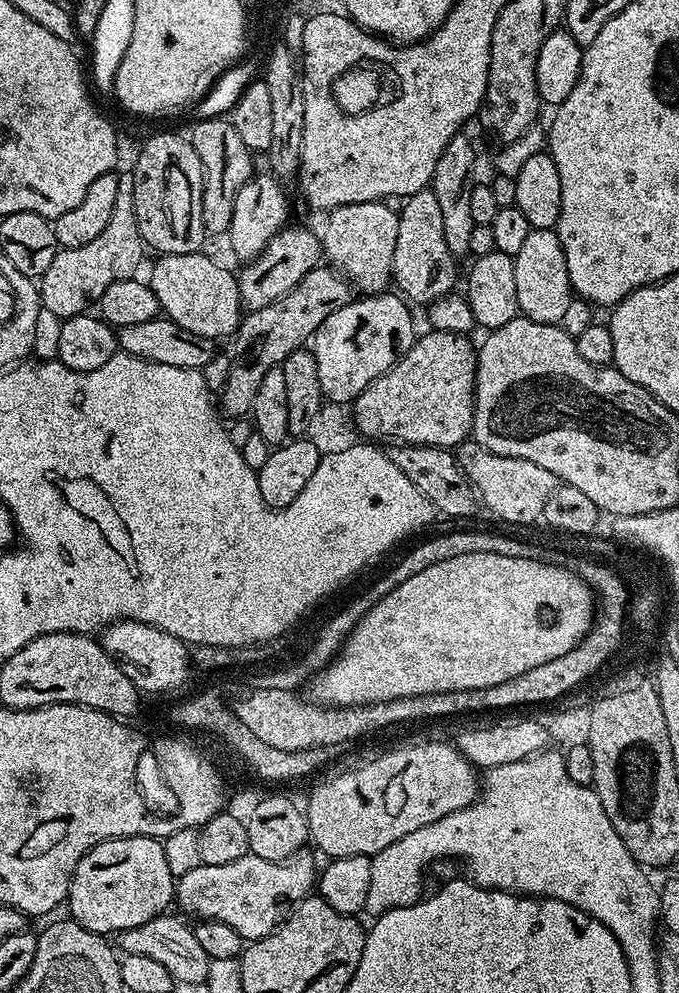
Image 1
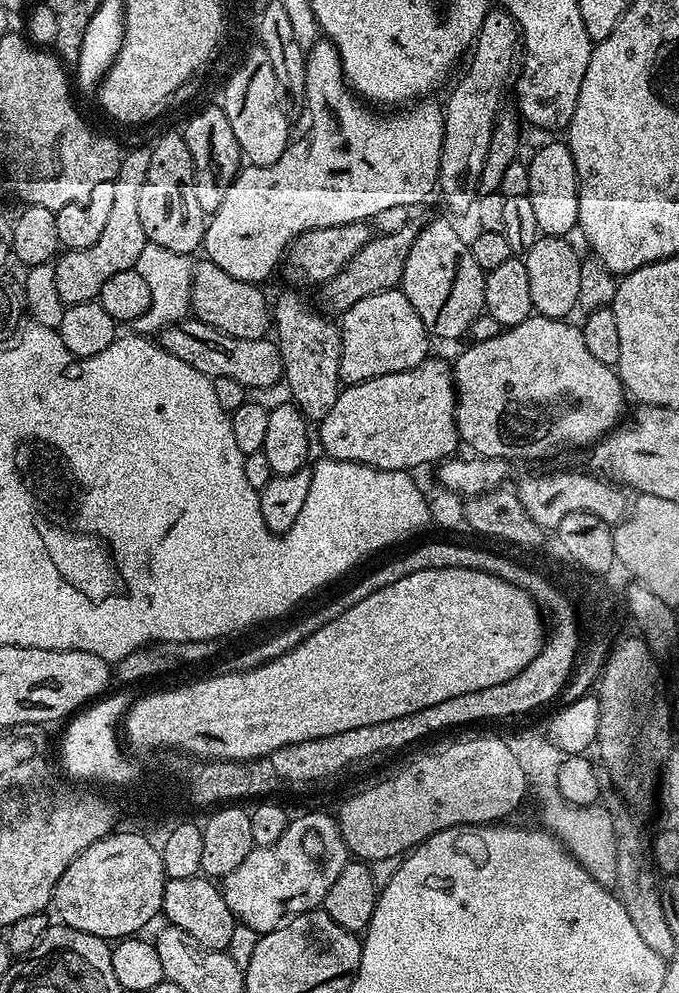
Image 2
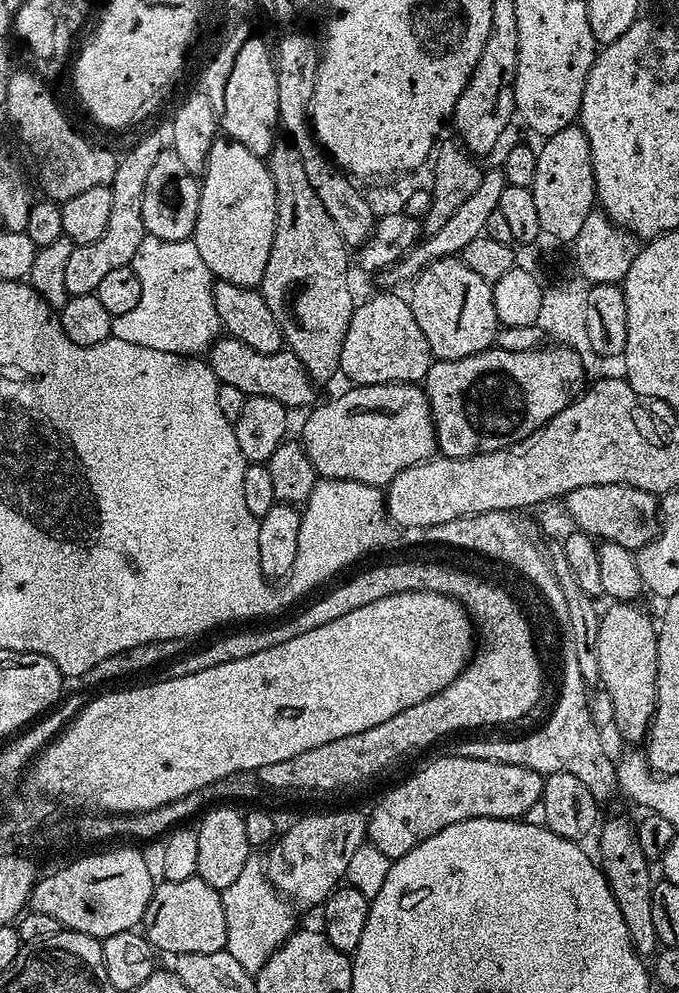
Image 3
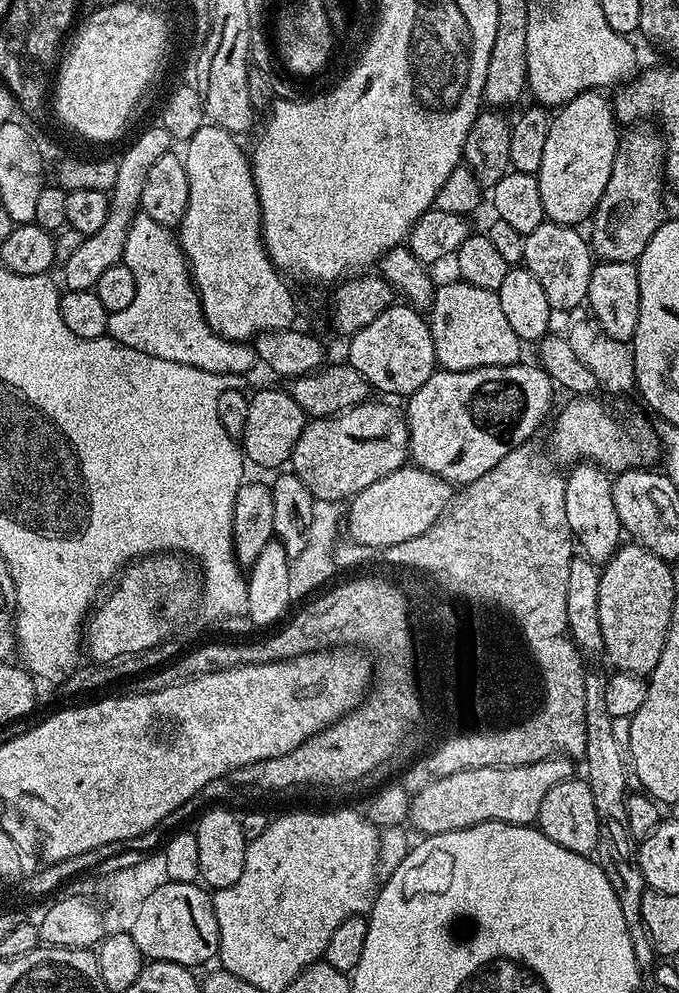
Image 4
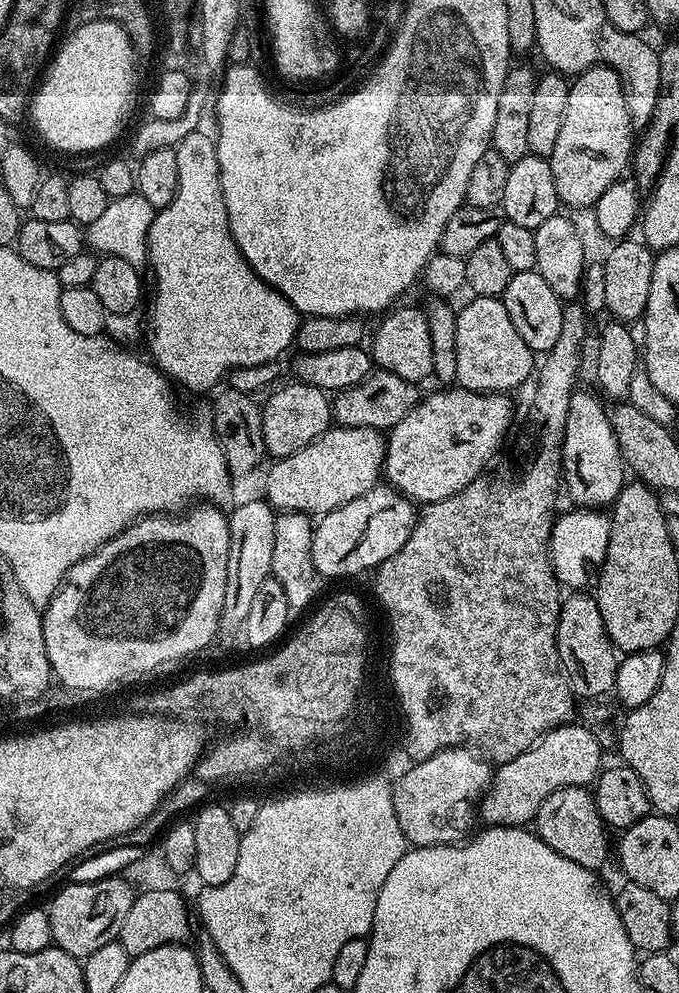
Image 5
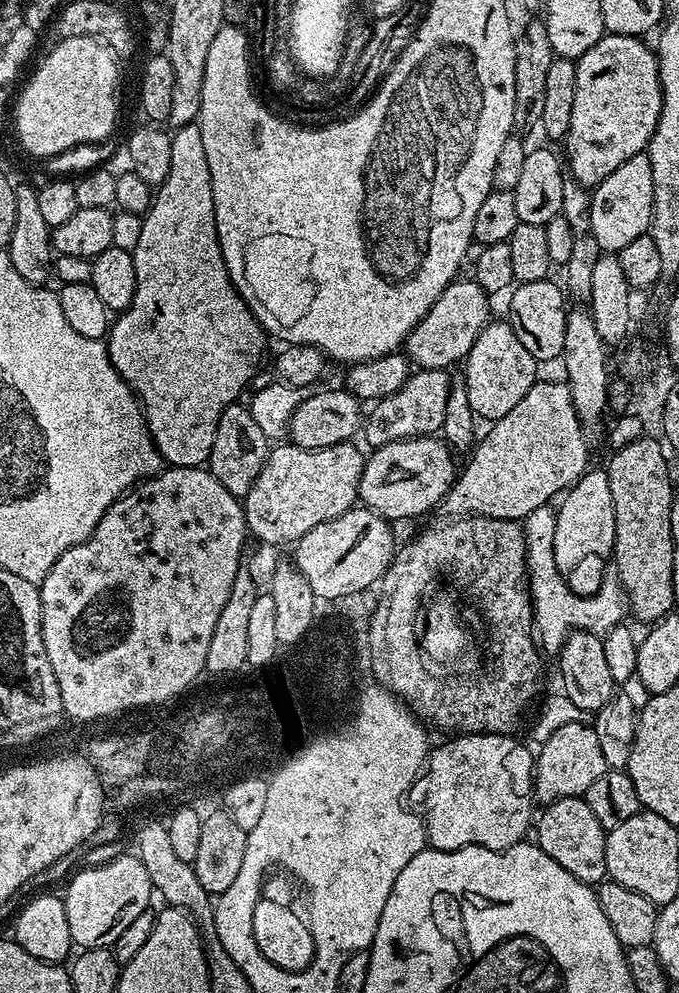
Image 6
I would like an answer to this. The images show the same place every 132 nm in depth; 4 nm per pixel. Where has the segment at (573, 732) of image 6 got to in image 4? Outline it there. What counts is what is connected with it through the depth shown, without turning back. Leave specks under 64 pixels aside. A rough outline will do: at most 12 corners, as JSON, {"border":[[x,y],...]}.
{"border":[[559,755],[517,768],[464,768],[411,797],[424,836],[488,820],[535,825],[573,775]]}

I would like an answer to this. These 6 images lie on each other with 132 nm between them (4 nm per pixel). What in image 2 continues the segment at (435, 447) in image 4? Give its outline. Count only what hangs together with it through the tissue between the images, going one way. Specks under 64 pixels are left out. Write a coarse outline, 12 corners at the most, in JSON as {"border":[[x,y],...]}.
{"border":[[537,314],[454,360],[480,458],[591,446],[626,389],[567,319]]}

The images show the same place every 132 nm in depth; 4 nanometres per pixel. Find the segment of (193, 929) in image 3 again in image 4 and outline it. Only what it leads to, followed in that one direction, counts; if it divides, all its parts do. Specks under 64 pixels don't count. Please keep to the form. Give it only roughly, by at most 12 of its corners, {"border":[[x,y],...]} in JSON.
{"border":[[162,884],[130,934],[145,959],[183,968],[220,951],[212,897]]}

